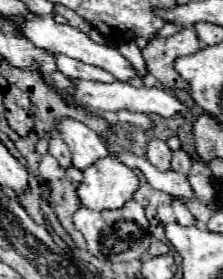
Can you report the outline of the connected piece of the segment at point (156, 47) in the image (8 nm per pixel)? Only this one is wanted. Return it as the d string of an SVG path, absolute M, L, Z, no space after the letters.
M184 27L174 35L160 39L154 37L142 49L148 73L152 73L164 87L170 89L186 89L186 81L174 71L174 59L180 55L190 55L200 49L200 41L194 27Z

